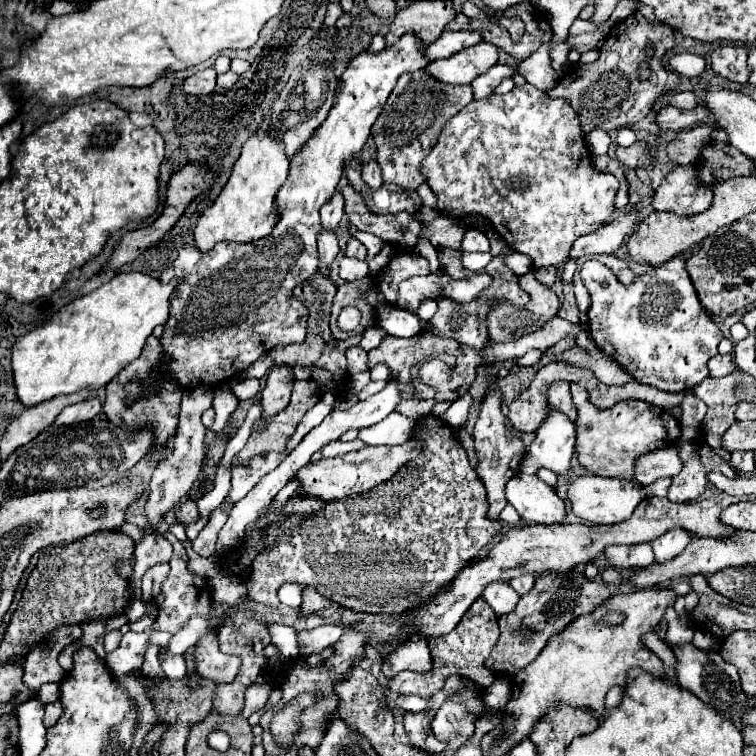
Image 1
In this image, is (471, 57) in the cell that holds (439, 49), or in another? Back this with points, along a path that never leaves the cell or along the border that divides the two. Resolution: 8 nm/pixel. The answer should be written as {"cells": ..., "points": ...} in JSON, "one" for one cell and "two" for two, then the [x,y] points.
{"cells":"two","points":[[429,62],[449,58],[450,56],[457,54],[460,50],[465,50],[470,46],[475,46],[476,44],[479,44],[482,41]]}

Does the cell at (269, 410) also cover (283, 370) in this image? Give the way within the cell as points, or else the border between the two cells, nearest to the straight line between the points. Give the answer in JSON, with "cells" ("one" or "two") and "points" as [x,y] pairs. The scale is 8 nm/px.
{"cells":"one","points":[[274,384]]}

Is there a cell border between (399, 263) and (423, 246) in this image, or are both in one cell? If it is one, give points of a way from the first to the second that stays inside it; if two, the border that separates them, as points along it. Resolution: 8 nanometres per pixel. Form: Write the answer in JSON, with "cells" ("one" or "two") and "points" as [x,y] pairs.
{"cells":"two","points":[[413,253],[419,254],[419,256],[423,256],[423,258],[426,258],[429,261],[431,273]]}

